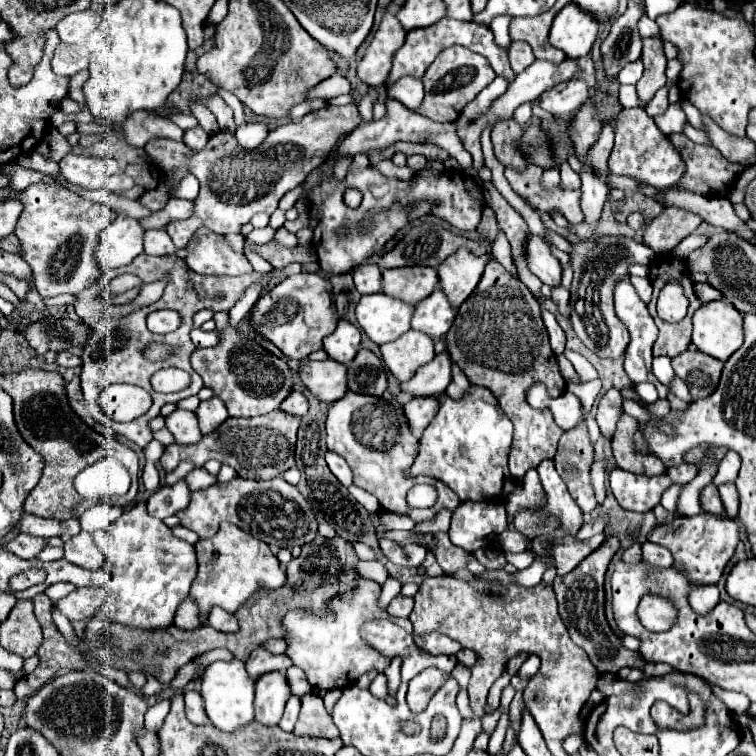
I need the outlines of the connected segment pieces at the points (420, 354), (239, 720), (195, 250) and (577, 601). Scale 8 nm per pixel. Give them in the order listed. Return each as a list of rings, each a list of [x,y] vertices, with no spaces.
[[[408,330],[398,340],[380,346],[386,368],[400,380],[410,380],[416,370],[434,358],[434,342],[416,330]]]
[[[242,660],[212,662],[202,676],[200,694],[210,722],[224,732],[232,732],[254,720],[254,680],[248,676]]]
[[[206,234],[186,244],[186,264],[200,274],[246,274],[252,272],[248,258],[236,252],[224,236]]]
[[[608,536],[592,554],[588,554],[588,558],[584,558],[584,562],[580,562],[580,566],[576,566],[576,570],[568,572],[566,576],[558,576],[554,580],[554,594],[558,600],[558,612],[564,620],[564,624],[568,626],[570,638],[586,650],[590,662],[596,666],[596,670],[600,674],[616,674],[620,668],[630,666],[630,668],[642,668],[644,660],[640,658],[638,652],[630,652],[626,648],[622,648],[620,638],[612,632],[612,628],[606,622],[604,616],[604,574],[608,568],[608,562],[612,560],[614,552],[618,550],[620,540],[616,536]]]

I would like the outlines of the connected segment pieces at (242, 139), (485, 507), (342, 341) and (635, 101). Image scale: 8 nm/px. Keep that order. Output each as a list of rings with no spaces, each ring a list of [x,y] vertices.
[[[246,122],[236,128],[236,138],[244,148],[260,146],[270,132],[270,126],[264,122]]]
[[[462,502],[450,524],[450,540],[464,548],[466,552],[476,552],[478,548],[490,544],[496,534],[508,528],[506,510],[502,502]]]
[[[338,320],[336,330],[324,338],[324,350],[336,362],[348,364],[360,348],[360,330],[348,320]]]
[[[620,86],[620,102],[624,108],[640,106],[640,98],[636,94],[636,88],[634,86]]]

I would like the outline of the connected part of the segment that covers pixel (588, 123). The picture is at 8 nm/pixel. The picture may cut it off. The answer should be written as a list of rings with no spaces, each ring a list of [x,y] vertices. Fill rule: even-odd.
[[[590,102],[584,104],[580,110],[576,110],[576,118],[572,122],[572,136],[574,136],[574,144],[576,144],[576,156],[578,156],[578,160],[584,160],[586,150],[600,136],[600,120],[596,118]]]

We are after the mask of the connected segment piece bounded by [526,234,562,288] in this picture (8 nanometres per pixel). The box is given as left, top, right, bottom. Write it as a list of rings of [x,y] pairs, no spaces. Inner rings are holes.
[[[530,234],[526,248],[528,248],[528,266],[542,280],[542,284],[546,284],[550,288],[560,286],[562,266],[552,256],[550,248],[538,236],[532,236],[532,234]]]

